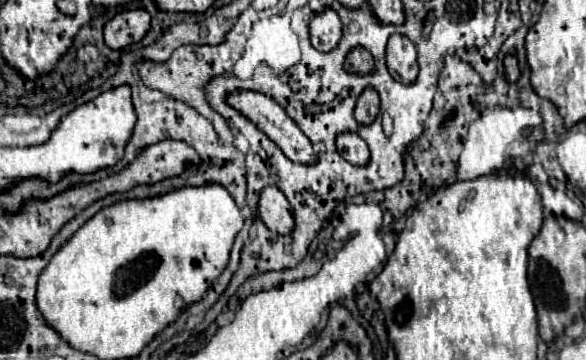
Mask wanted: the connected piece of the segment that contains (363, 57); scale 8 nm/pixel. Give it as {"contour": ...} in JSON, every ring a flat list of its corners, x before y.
{"contour":[[356,47,356,49,352,49,352,53,348,53,344,69,348,73,356,73,356,75,370,75,370,73,374,73,374,59,368,53,368,49]]}

